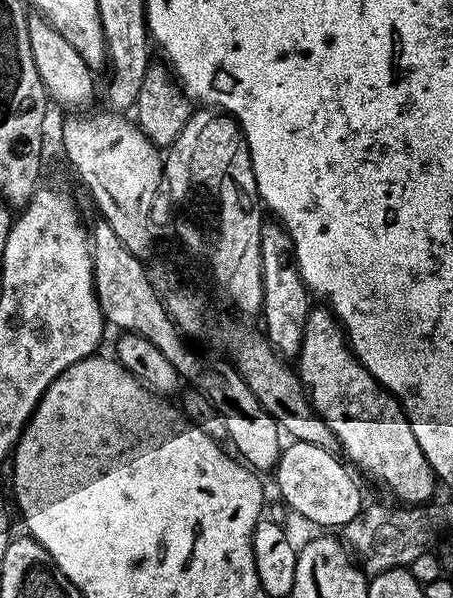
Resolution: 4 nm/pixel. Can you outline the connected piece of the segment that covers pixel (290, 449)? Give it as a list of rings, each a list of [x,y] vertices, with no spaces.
[[[293,441],[282,448],[275,476],[282,499],[303,520],[313,525],[326,525],[329,528],[326,530],[333,531],[336,525],[338,528],[351,523],[363,508],[361,485],[353,478],[352,472],[354,470],[334,450],[315,447],[315,443]]]

